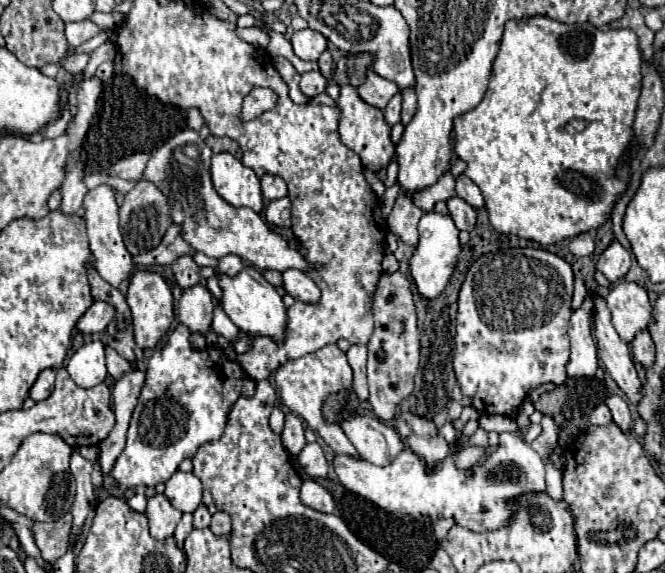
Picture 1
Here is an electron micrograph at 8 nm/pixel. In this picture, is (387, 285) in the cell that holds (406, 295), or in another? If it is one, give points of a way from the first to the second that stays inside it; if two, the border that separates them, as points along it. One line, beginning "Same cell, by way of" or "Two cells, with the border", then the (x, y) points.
Same cell, by way of (396, 287)

